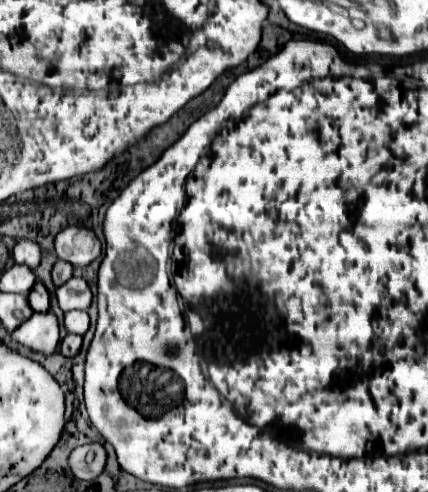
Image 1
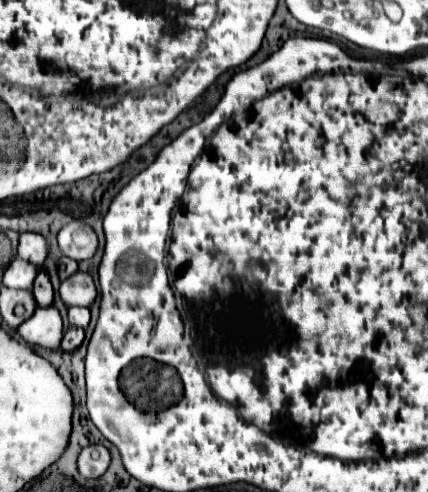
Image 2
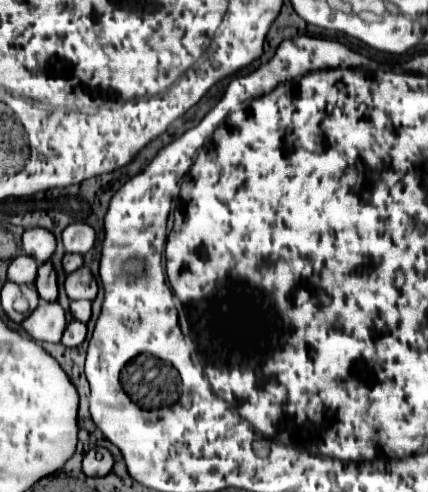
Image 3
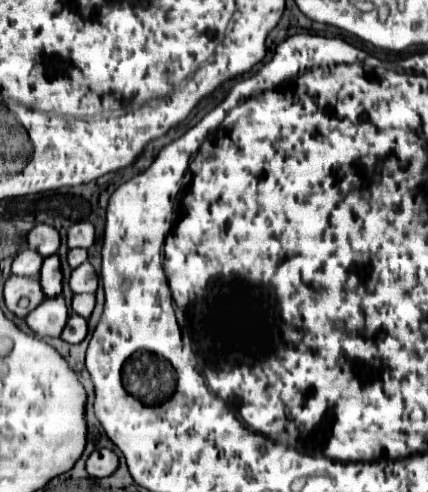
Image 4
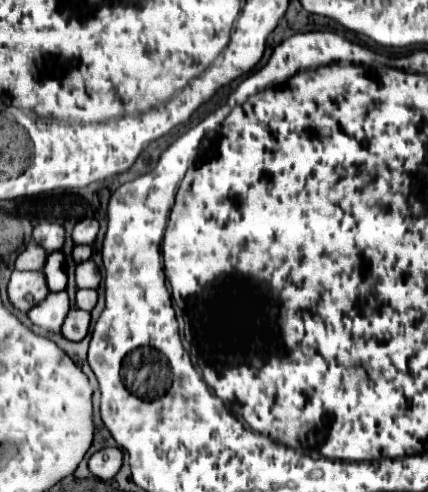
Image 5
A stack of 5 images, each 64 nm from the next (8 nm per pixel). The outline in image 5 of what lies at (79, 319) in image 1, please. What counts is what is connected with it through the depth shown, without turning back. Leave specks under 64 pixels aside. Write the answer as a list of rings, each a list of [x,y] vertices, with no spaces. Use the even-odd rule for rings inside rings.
[[[78,290],[76,294],[76,306],[82,308],[82,310],[92,310],[96,306],[96,300],[98,300],[98,292],[96,290]]]

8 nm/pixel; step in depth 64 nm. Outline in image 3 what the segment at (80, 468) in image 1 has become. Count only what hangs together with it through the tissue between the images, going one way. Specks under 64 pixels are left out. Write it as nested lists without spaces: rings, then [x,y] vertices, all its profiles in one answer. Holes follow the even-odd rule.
[[[102,446],[86,452],[84,462],[82,462],[82,470],[86,476],[106,476],[106,474],[110,474],[112,466],[114,466],[112,454]]]

